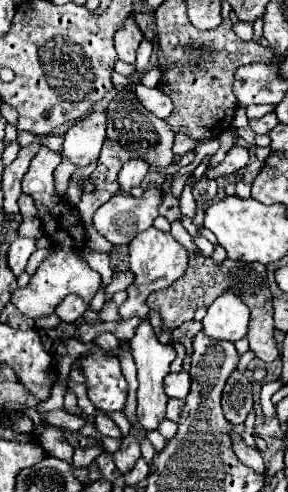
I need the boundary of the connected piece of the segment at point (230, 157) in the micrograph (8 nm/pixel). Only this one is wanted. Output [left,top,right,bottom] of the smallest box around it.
[202,146,250,180]

